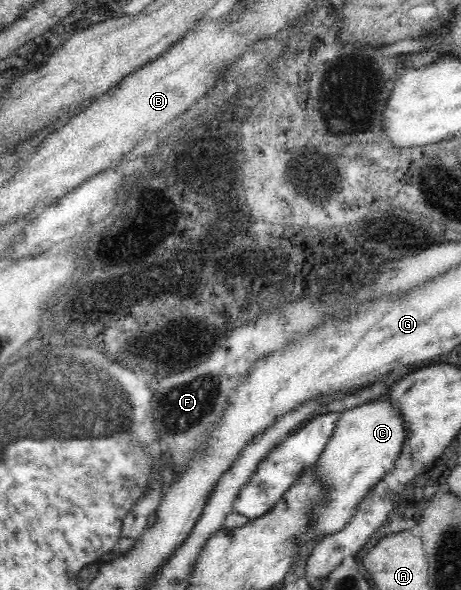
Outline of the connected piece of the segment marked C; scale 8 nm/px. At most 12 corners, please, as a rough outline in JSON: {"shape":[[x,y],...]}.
{"shape":[[374,399],[339,414],[315,464],[317,540],[393,469],[403,417]]}

